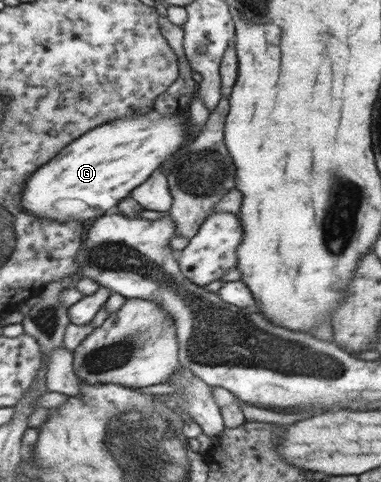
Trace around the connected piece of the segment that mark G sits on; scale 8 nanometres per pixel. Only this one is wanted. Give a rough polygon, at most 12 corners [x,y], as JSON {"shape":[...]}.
{"shape":[[181,114],[94,127],[25,182],[25,211],[89,224],[197,134]]}

